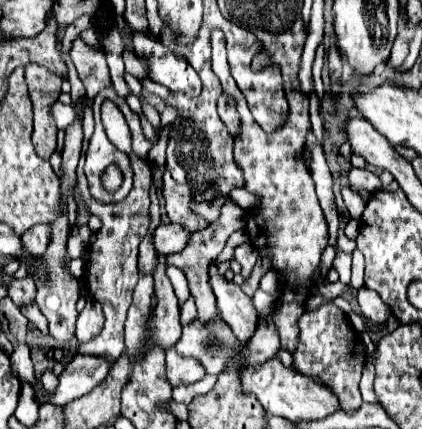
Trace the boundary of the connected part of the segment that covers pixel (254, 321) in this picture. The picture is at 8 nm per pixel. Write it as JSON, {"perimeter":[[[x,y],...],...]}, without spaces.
{"perimeter":[[[210,265],[212,291],[218,299],[218,311],[224,323],[232,329],[234,337],[240,343],[248,343],[258,327],[258,311],[252,299],[234,283],[228,283],[224,277],[218,277],[218,267]]]}

